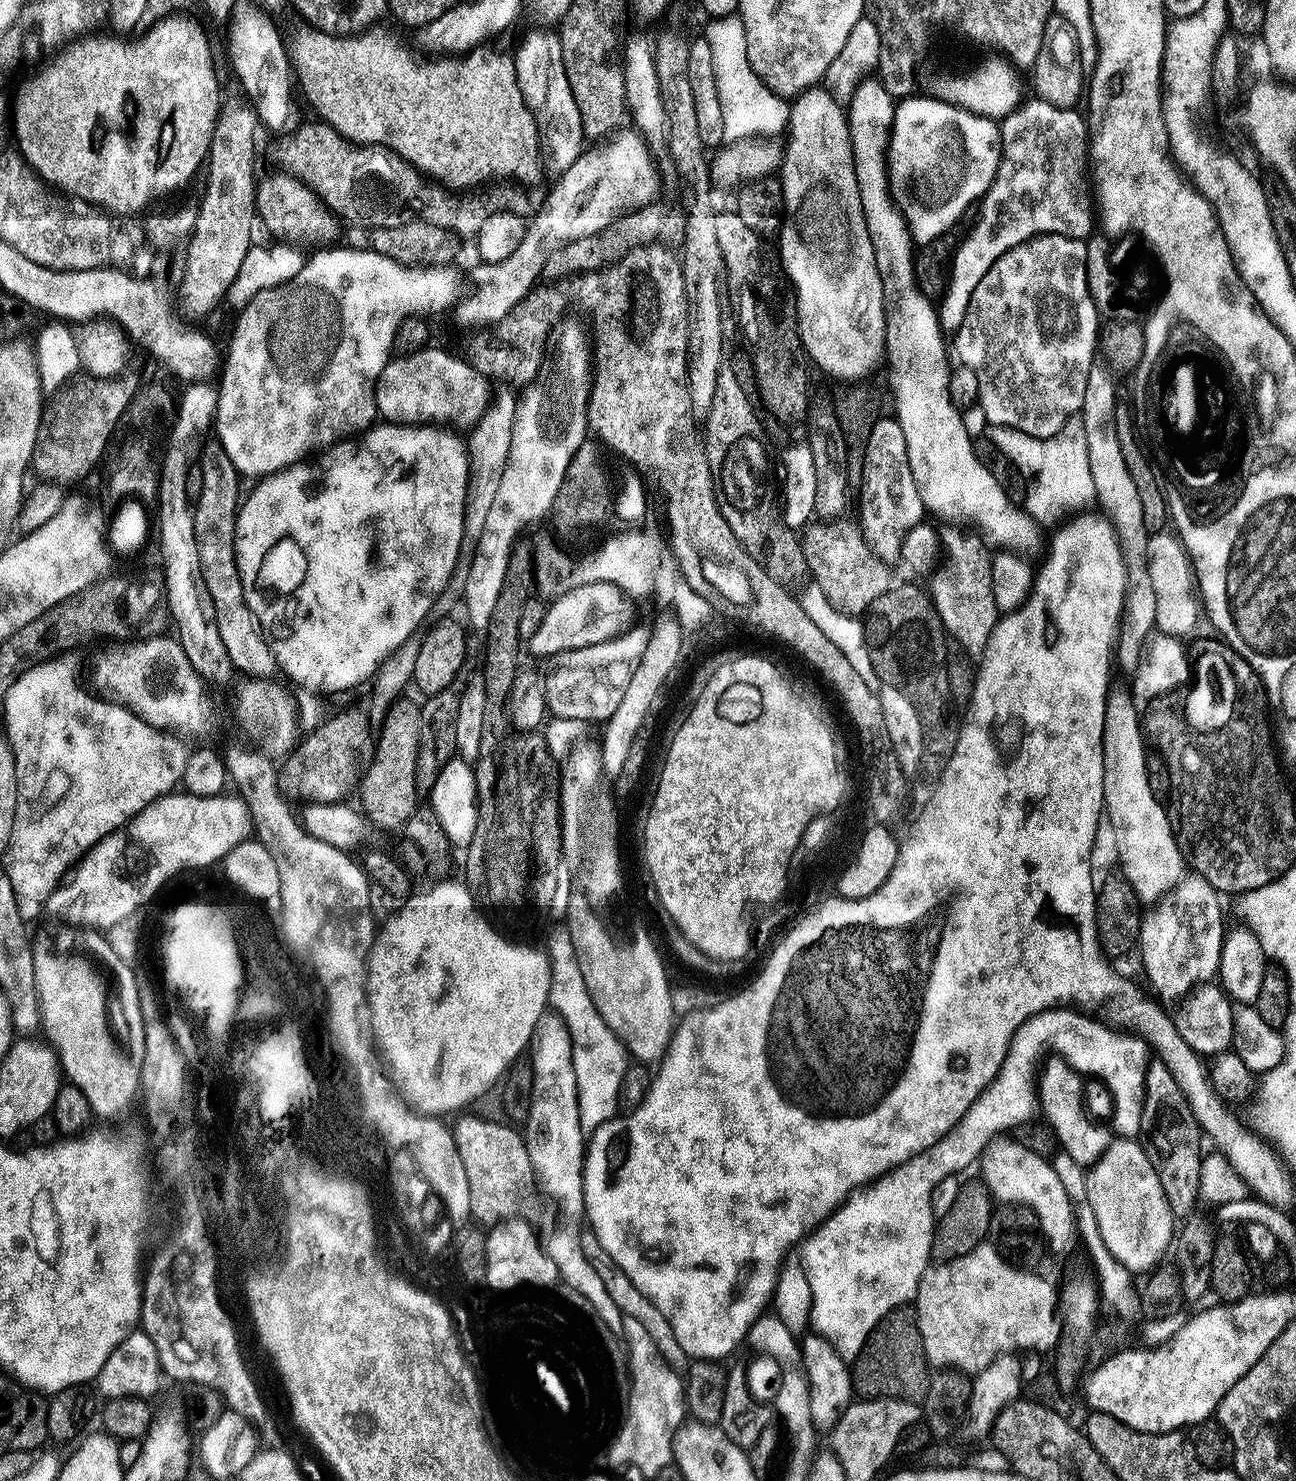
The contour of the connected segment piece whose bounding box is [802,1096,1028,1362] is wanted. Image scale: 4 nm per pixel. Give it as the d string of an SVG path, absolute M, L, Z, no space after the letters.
M1004 1096L1004 1100L1012 1100L1012 1108L996 1108L992 1116L976 1116L976 1120L968 1120L968 1124L957 1124L930 1150L907 1160L901 1168L887 1172L867 1188L850 1196L846 1204L804 1241L802 1263L806 1278L810 1278L810 1290L814 1290L812 1328L815 1335L829 1340L845 1360L855 1361L876 1325L897 1308L911 1305L918 1296L920 1283L929 1271L928 1259L934 1256L938 1221L932 1213L931 1195L935 1187L946 1178L963 1174L977 1159L976 1164L985 1155L988 1145L995 1138L1003 1137L1000 1136L1003 1132L1028 1124L1024 1112L1020 1112L1020 1100L1016 1100L1016 1096Z

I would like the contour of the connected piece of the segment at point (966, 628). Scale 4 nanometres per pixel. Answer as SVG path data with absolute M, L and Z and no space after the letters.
M991 571L962 572L954 578L942 576L933 582L930 595L940 612L947 635L955 643L957 640L973 658L983 656L1002 616L994 602Z

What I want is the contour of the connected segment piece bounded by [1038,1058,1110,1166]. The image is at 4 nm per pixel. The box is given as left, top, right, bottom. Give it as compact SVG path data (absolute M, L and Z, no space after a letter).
M1052 1058L1046 1066L1047 1064L1043 1067L1042 1075L1038 1080L1039 1107L1042 1109L1042 1116L1044 1114L1049 1126L1056 1131L1056 1136L1064 1147L1061 1149L1066 1155L1081 1166L1095 1166L1108 1150L1109 1129L1099 1128L1088 1117L1088 1112L1084 1109L1083 1082L1085 1081L1081 1074L1071 1068L1063 1058Z

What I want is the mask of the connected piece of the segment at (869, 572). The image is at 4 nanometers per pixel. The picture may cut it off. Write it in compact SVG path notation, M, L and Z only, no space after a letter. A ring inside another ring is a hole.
M837 523L836 530L826 530L822 524L809 525L802 534L801 544L809 575L815 585L823 590L829 604L844 615L853 618L865 615L868 608L893 587L891 569L877 560L870 544L864 540L863 531L854 525L845 528Z

